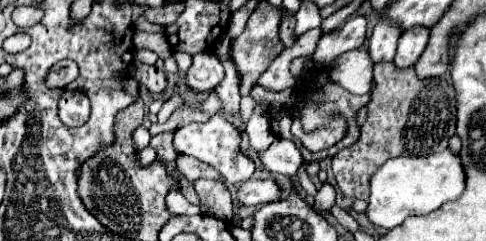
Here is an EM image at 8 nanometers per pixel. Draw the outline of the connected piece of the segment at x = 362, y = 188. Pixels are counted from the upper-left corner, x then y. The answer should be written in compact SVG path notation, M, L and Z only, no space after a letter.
M382 62L374 66L374 80L376 88L366 106L368 116L360 126L360 140L332 158L332 172L342 194L356 200L368 200L368 182L388 158L442 152L456 132L456 94L444 78L420 82L414 68L396 70L392 62Z

